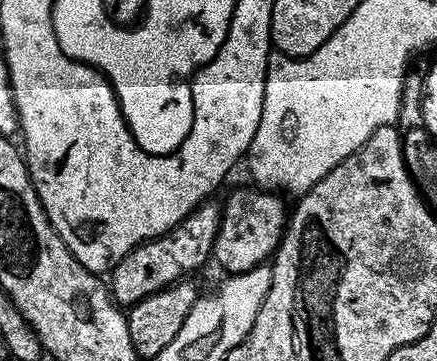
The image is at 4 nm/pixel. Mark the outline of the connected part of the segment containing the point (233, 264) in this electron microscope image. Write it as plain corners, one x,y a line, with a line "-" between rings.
257,186
248,187
235,189
221,204
219,234
215,238
212,259
215,261
215,264
217,260
218,266
225,271
225,274
246,272
266,263
273,253
277,251
277,247
281,244
281,235
285,232
287,208
285,212
285,204
280,200
282,197
273,190
262,190

